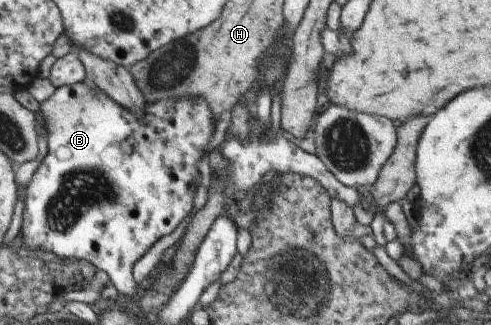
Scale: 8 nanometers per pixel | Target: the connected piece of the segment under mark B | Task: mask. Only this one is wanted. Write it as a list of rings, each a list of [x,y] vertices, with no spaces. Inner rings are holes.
[[[87,80],[74,85],[56,88],[54,94],[41,104],[37,112],[37,119],[40,123],[44,123],[48,152],[25,189],[25,205],[20,229],[20,233],[22,233],[22,249],[25,251],[43,250],[52,252],[66,260],[87,261],[93,264],[97,270],[106,271],[110,276],[110,283],[114,285],[120,297],[133,297],[134,299],[138,298],[134,293],[136,293],[139,283],[134,281],[132,269],[136,261],[149,251],[156,241],[172,233],[184,221],[185,217],[192,212],[196,191],[202,181],[197,162],[208,153],[207,147],[218,125],[214,115],[212,115],[212,111],[210,111],[210,107],[208,107],[208,103],[206,103],[206,99],[202,99],[202,97],[180,99],[172,99],[170,97],[170,99],[160,99],[160,101],[150,101],[150,103],[146,102],[145,104],[144,113],[136,115],[135,112],[122,107],[110,95],[102,91],[100,87],[91,84]]]

